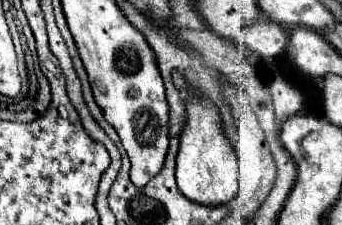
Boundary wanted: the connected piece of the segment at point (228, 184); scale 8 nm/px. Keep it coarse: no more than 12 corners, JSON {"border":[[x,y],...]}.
{"border":[[187,104],[177,186],[199,204],[229,204],[237,156],[217,108]]}

